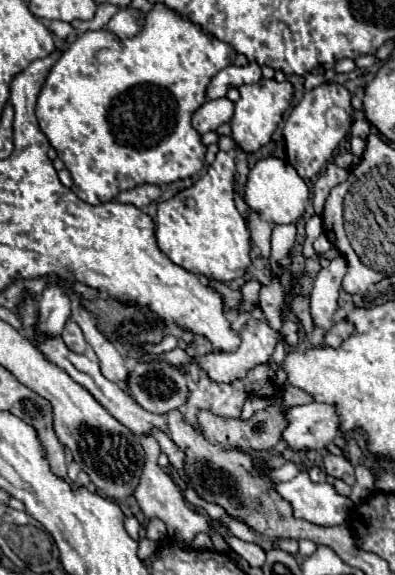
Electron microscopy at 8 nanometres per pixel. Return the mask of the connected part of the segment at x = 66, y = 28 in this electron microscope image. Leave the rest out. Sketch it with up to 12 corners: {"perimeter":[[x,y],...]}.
{"perimeter":[[53,20],[48,28],[58,38],[58,47],[68,48],[74,31],[70,23]]}

